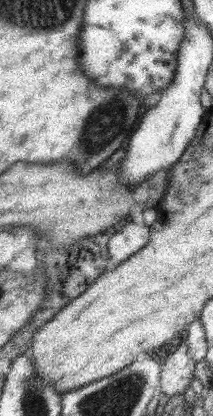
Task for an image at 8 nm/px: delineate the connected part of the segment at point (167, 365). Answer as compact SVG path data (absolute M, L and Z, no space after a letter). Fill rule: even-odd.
M181 342L176 350L162 358L162 361L159 391L167 398L183 394L194 378L193 368L195 368L195 362L187 350L187 342Z

